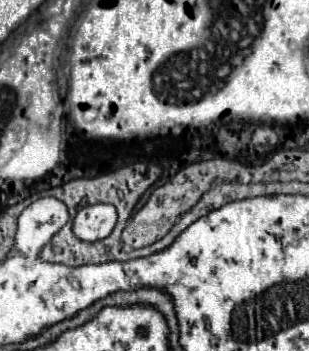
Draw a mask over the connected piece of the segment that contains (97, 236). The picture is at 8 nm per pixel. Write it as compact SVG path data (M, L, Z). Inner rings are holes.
M92 204L78 210L74 218L74 234L84 242L104 240L116 224L116 208L112 204Z

